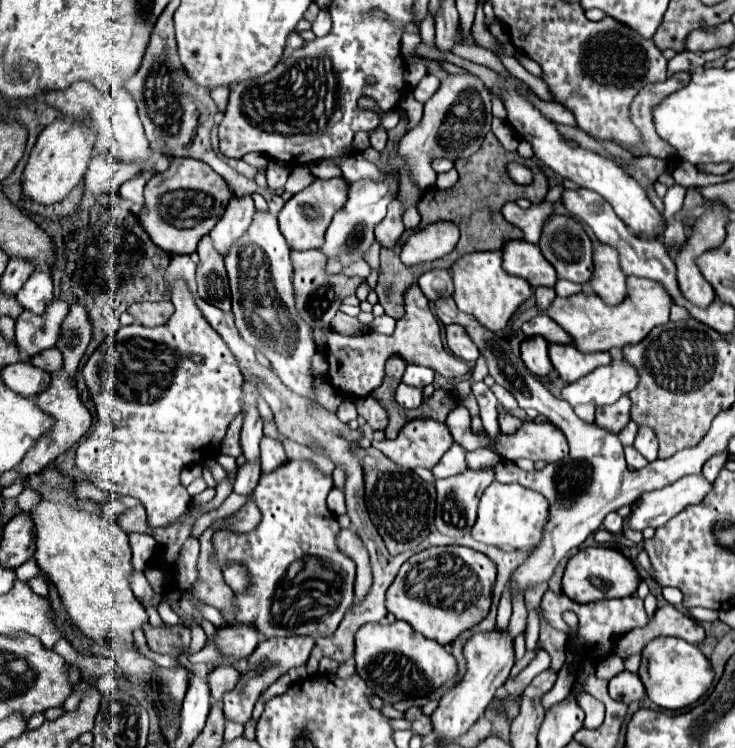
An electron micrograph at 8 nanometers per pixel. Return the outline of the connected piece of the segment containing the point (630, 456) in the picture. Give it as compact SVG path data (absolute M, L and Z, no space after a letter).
M628 446L628 448L624 448L624 452L626 452L626 462L628 462L628 466L632 466L632 468L644 468L646 464L648 464L648 460L644 458L644 456L640 456L640 454L636 454L636 450L632 448L632 446Z

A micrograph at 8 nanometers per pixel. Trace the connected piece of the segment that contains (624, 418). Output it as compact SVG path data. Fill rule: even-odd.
M624 396L612 406L596 408L596 424L612 434L618 434L630 422L630 398Z

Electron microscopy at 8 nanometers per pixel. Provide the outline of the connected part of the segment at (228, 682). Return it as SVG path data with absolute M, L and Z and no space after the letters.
M222 666L222 668L214 668L210 674L208 674L208 680L210 680L210 694L212 694L212 700L214 702L220 702L222 694L232 690L238 680L240 680L240 672L230 668L230 666Z

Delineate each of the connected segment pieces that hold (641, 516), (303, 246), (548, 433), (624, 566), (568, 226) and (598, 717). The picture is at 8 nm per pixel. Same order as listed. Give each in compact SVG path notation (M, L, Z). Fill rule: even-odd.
M692 474L660 490L646 492L636 500L628 526L638 532L644 528L660 528L686 506L698 504L710 492L710 488L712 484L706 482L702 474Z
M316 178L308 188L294 194L278 214L280 230L292 250L310 250L318 248L324 242L324 232L332 222L332 216L344 206L348 194L348 182L344 178L320 180Z
M524 420L514 434L500 432L492 440L492 452L500 454L504 460L516 462L520 458L556 462L568 454L568 442L564 432L554 424L538 424L534 420Z
M590 546L586 550L580 550L574 554L568 564L566 572L562 578L562 590L568 598L574 602L586 604L586 602L596 602L602 598L624 598L632 596L640 584L640 576L634 568L634 564L618 550L608 548L608 546Z
M550 216L544 222L542 238L540 238L540 250L544 258L556 268L558 278L584 284L592 276L592 242L582 230L582 224L570 216Z
M578 696L578 704L580 708L585 712L584 725L590 725L590 727L599 727L604 721L604 704L598 702L596 698L592 696Z

